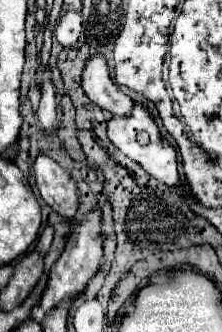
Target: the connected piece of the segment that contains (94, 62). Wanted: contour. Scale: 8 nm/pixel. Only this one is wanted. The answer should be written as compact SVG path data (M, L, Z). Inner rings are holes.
M95 54L85 62L81 86L89 100L107 110L111 116L129 114L133 106L133 100L111 80L107 60L101 54Z

